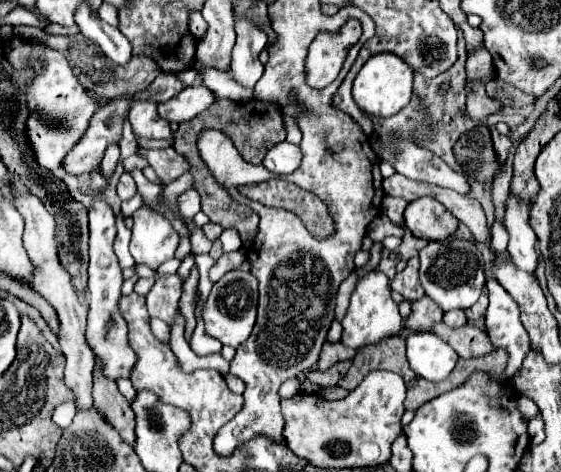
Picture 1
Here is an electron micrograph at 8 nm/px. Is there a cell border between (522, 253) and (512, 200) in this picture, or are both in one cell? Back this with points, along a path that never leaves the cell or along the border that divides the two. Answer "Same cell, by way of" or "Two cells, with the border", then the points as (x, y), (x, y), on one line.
Same cell, by way of (521, 227)

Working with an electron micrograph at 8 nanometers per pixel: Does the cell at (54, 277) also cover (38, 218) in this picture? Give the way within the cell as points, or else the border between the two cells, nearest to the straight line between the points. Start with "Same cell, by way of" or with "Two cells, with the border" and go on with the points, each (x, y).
Same cell, by way of (44, 248)

